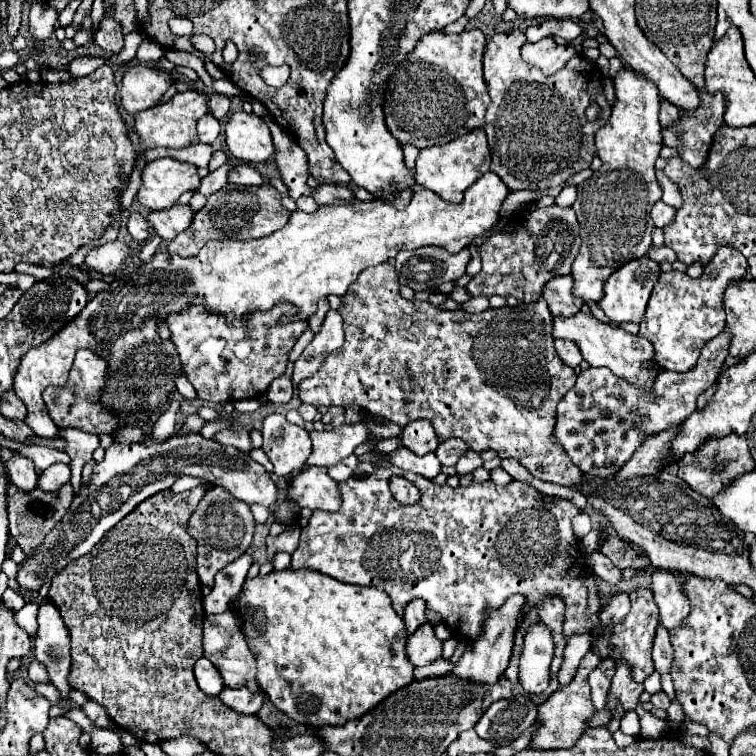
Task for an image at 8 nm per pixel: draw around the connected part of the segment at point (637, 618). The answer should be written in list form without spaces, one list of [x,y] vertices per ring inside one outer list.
[[[650,589],[632,591],[632,593],[630,593],[630,601],[632,601],[632,609],[630,609],[630,613],[626,615],[624,623],[622,623],[622,625],[616,625],[614,635],[612,635],[610,641],[612,641],[612,645],[616,647],[618,655],[632,667],[634,679],[640,681],[640,683],[644,683],[644,679],[654,671],[650,651],[652,651],[652,641],[654,641],[654,635],[656,635],[656,627],[660,625],[660,619],[658,619],[656,603],[652,601],[652,591],[650,591]]]

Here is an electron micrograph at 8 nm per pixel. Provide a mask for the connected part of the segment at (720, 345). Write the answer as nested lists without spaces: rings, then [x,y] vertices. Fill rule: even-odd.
[[[724,333],[716,335],[704,345],[692,371],[662,371],[656,375],[652,389],[628,383],[606,367],[588,367],[578,375],[574,389],[558,405],[556,441],[564,445],[574,465],[588,477],[606,479],[614,475],[646,439],[680,425],[694,413],[698,395],[712,387],[716,375],[722,371],[722,363],[728,357],[726,347],[728,337],[724,337]]]

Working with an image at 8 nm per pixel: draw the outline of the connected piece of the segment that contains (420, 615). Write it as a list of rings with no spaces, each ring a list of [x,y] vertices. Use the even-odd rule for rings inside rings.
[[[414,599],[404,607],[404,621],[406,621],[406,629],[408,633],[414,633],[420,623],[426,623],[426,603],[422,599]]]

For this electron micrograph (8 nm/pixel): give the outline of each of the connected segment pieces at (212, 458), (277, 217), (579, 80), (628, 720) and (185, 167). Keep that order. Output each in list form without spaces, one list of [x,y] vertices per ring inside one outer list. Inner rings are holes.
[[[174,433],[168,441],[150,447],[142,443],[126,445],[116,441],[110,449],[106,449],[104,461],[94,467],[90,487],[82,489],[80,495],[74,497],[72,509],[68,509],[60,525],[56,525],[56,529],[48,533],[48,537],[44,539],[44,549],[40,549],[40,553],[36,553],[32,561],[22,563],[22,569],[16,575],[20,593],[24,593],[26,589],[40,589],[44,577],[54,577],[54,573],[66,567],[66,563],[88,553],[104,537],[104,533],[110,531],[120,519],[124,519],[138,503],[162,489],[172,487],[172,483],[180,475],[200,477],[210,481],[212,485],[220,485],[248,505],[258,503],[266,509],[272,509],[278,501],[278,487],[266,473],[266,469],[248,453],[242,453],[236,447],[222,445],[214,439],[204,439],[198,433]]]
[[[228,183],[224,189],[212,193],[206,199],[206,205],[194,213],[192,225],[170,241],[168,251],[180,257],[192,257],[208,241],[220,241],[226,237],[236,237],[240,241],[260,239],[280,229],[284,223],[288,223],[288,219],[290,211],[282,207],[282,195],[270,183],[264,183],[260,187],[234,187]]]
[[[508,31],[496,33],[486,45],[484,79],[492,105],[486,111],[484,131],[492,155],[490,169],[510,191],[564,187],[574,173],[590,167],[596,153],[594,135],[602,123],[600,119],[588,121],[584,109],[590,103],[598,103],[602,107],[602,117],[610,117],[612,105],[604,97],[602,73],[596,63],[584,55],[574,55],[556,77],[544,77],[536,67],[522,61],[520,47],[524,43],[524,33]]]
[[[634,709],[626,711],[624,717],[622,717],[622,725],[620,725],[620,731],[626,733],[626,735],[638,735],[640,733],[640,723],[638,723],[638,713]]]
[[[164,157],[164,159],[150,161],[144,167],[142,187],[140,187],[140,191],[138,191],[136,197],[138,197],[138,201],[140,201],[142,207],[146,207],[150,211],[162,211],[162,209],[172,207],[182,193],[198,189],[198,185],[200,185],[200,175],[198,175],[198,167],[196,165],[184,163],[184,161],[178,161],[178,159]]]

